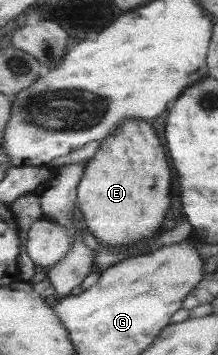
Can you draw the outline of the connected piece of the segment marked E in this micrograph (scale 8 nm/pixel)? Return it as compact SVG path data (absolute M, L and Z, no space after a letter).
M124 120L121 126L117 128L108 139L100 142L100 148L93 158L86 161L84 164L84 177L78 184L78 214L82 223L83 229L87 229L89 232L93 232L94 236L97 236L98 242L103 242L106 247L111 248L127 248L133 247L142 242L142 240L148 240L148 238L154 238L158 236L162 230L164 230L164 218L166 218L166 208L170 204L170 168L168 168L168 162L166 162L166 150L154 130L152 124L144 122L144 120Z

